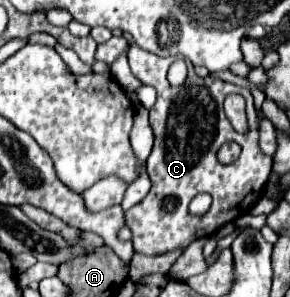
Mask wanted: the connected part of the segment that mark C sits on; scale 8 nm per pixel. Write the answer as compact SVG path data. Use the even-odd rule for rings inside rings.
M132 45L128 51L128 61L130 61L130 69L132 73L144 83L144 85L152 85L158 91L158 101L156 105L150 109L150 127L154 131L154 149L148 157L148 175L152 179L152 189L150 193L144 197L144 201L140 201L140 205L134 205L128 213L126 213L126 223L132 229L134 235L134 251L142 253L142 255L164 255L170 251L186 251L186 247L202 237L210 237L214 235L218 229L224 227L224 223L236 221L242 215L250 213L252 205L260 199L264 185L268 183L268 177L272 173L272 157L260 153L258 145L256 145L256 125L258 125L258 117L256 117L256 109L254 109L254 99L250 95L248 89L244 87L236 87L230 85L218 77L198 77L194 73L194 65L186 59L187 79L182 87L172 87L166 79L166 71L170 67L170 63L174 61L174 57L158 57L154 53L148 53L144 49L140 49L138 45ZM230 93L242 93L246 103L248 103L248 131L246 133L238 133L234 131L234 127L230 125L230 121L224 115L224 97ZM228 141L238 141L238 145L242 147L240 157L230 163L230 165L222 165L218 161L218 149L228 143ZM198 193L210 193L214 199L214 207L210 207L210 211L202 217L192 217L188 215L188 203L194 199L194 195Z

